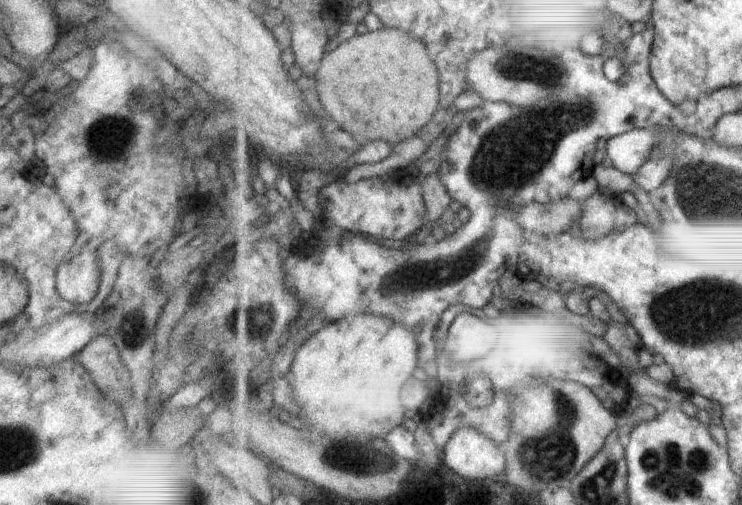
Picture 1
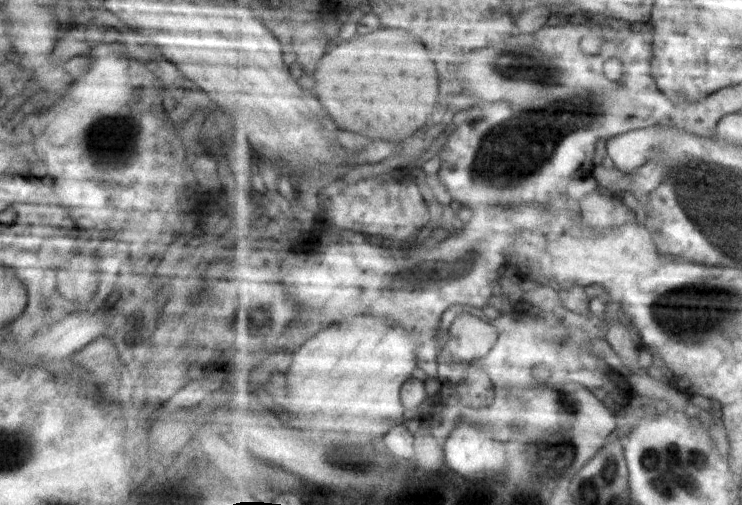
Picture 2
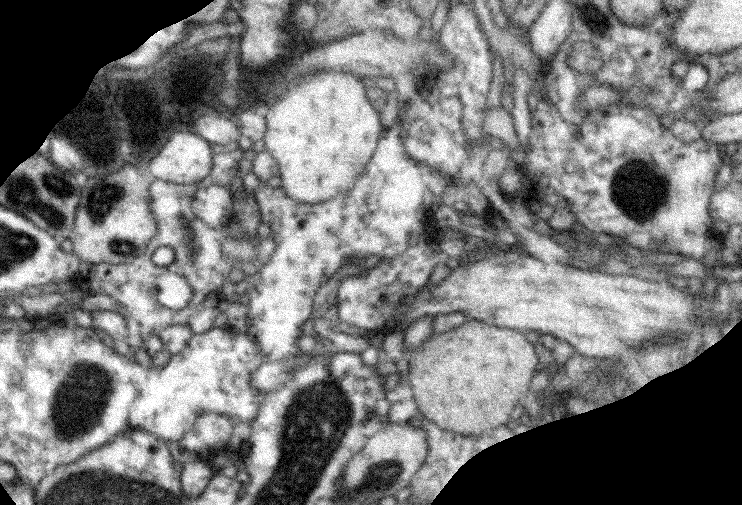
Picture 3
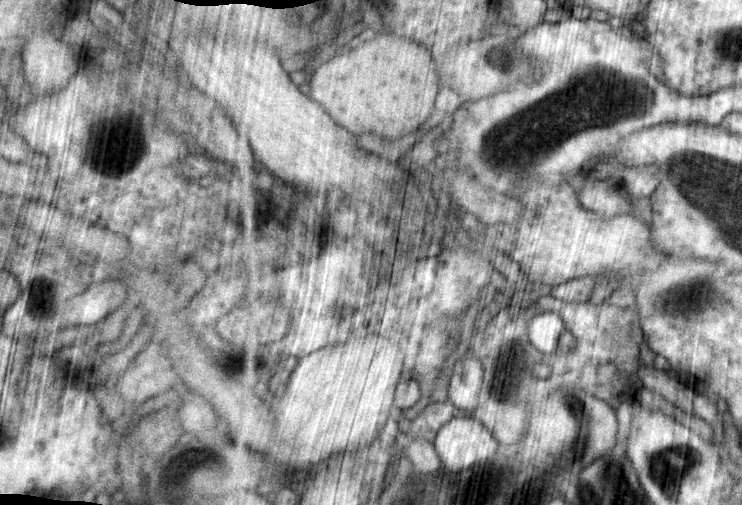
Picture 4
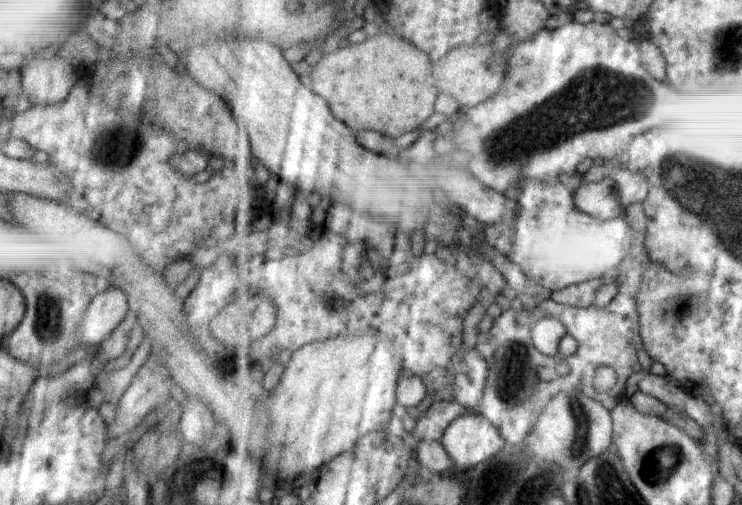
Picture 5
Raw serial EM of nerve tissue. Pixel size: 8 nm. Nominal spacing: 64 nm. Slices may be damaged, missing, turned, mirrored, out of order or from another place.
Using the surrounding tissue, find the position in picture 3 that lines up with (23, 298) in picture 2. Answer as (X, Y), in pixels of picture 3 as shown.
(619, 15)

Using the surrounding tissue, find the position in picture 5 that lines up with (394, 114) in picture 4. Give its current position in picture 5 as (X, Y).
(393, 113)

